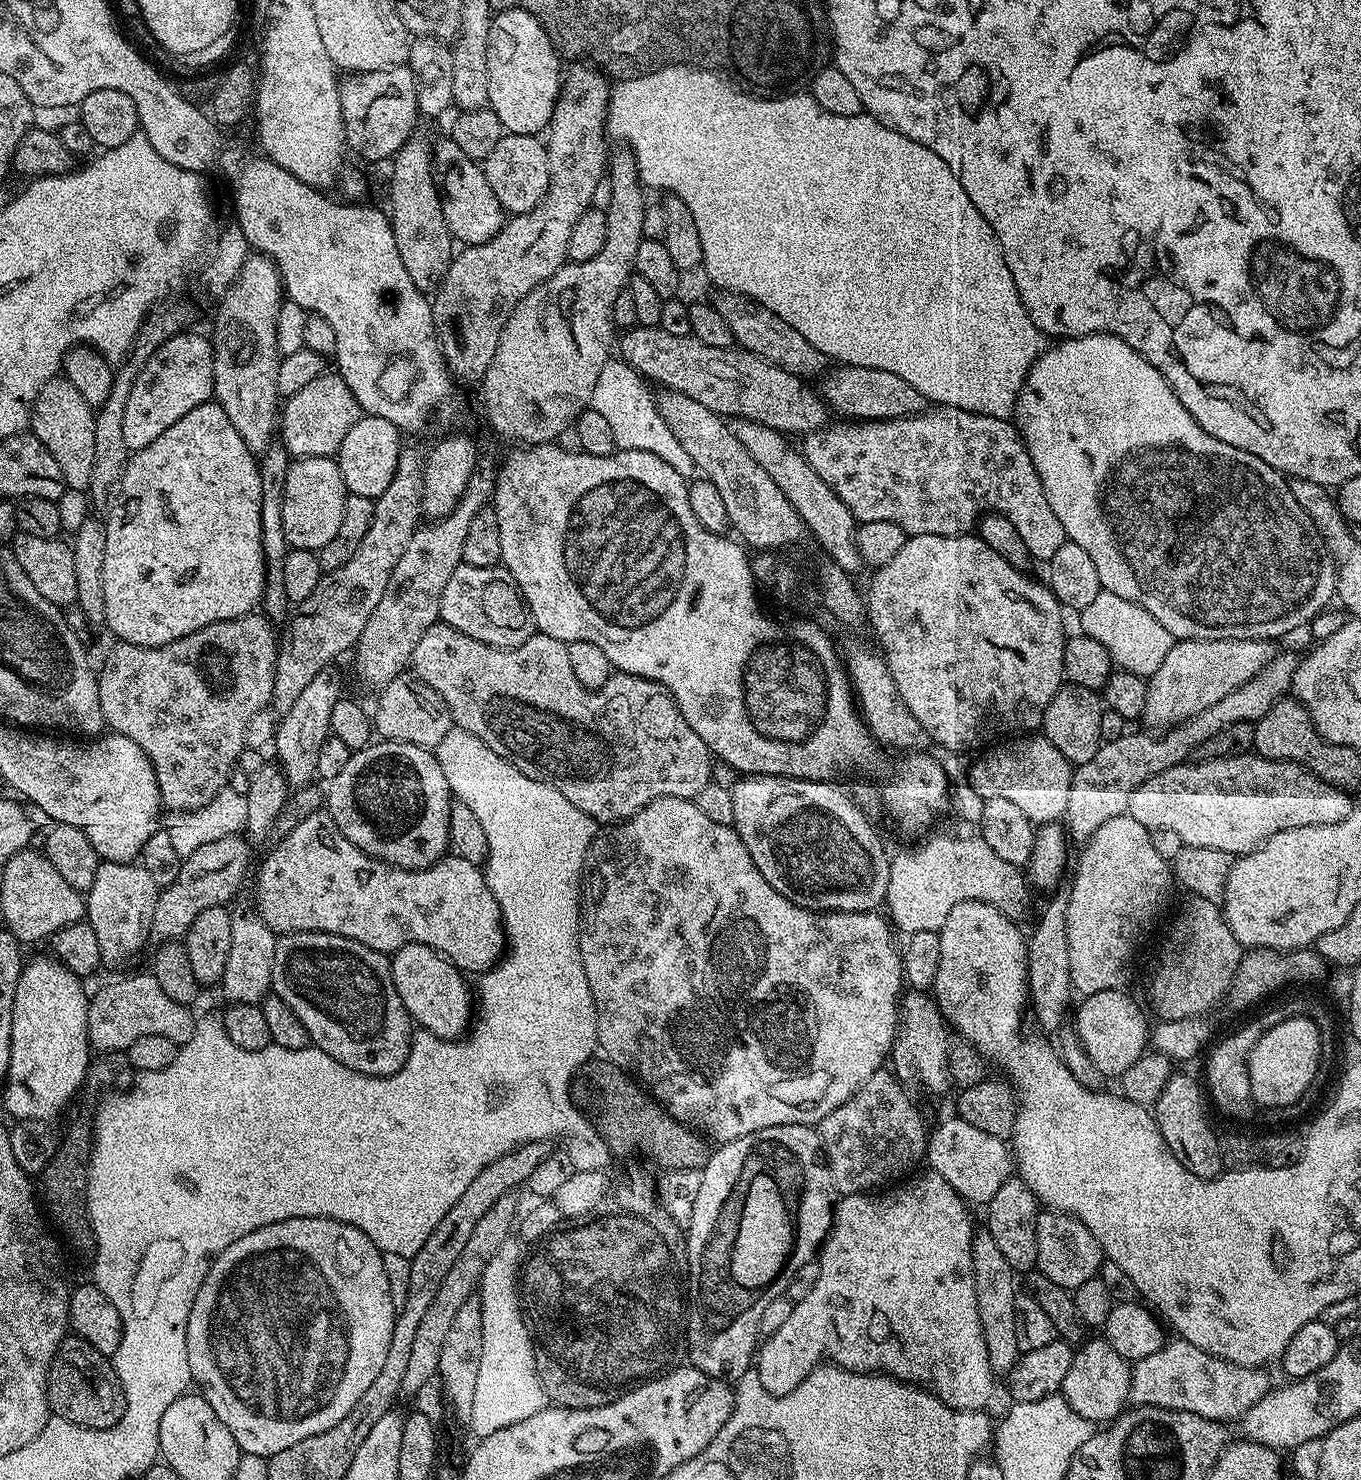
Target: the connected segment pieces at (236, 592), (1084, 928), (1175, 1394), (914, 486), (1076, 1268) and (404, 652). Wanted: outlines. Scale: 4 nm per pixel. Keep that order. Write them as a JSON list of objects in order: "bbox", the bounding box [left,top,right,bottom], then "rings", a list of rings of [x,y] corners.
[{"bbox":[102,402,264,646],"rings":[[[209,402],[190,410],[186,418],[178,418],[170,430],[160,437],[154,438],[150,446],[132,452],[124,477],[120,480],[115,493],[116,505],[112,513],[106,516],[106,562],[102,566],[102,594],[106,598],[106,628],[116,635],[117,641],[134,646],[166,646],[178,638],[186,638],[186,634],[194,634],[194,630],[202,630],[202,626],[210,626],[214,622],[233,620],[239,616],[247,616],[252,608],[264,599],[264,555],[262,554],[262,478],[257,457],[242,442],[242,434],[234,430],[234,422],[226,418],[226,410],[222,410],[219,402]]]},{"bbox":[1066,815,1174,997],"rings":[[[1130,815],[1102,822],[1102,826],[1094,830],[1094,834],[1081,848],[1084,849],[1076,864],[1076,877],[1072,880],[1072,888],[1067,891],[1066,934],[1070,946],[1072,987],[1081,997],[1085,997],[1123,985],[1124,971],[1132,960],[1136,939],[1140,931],[1150,927],[1152,919],[1163,910],[1174,887],[1174,879],[1169,861],[1164,860],[1158,850],[1154,850],[1151,831],[1142,826],[1142,822],[1134,822]]]},{"bbox":[1130,1338,1269,1422],"rings":[[[1179,1338],[1169,1339],[1154,1354],[1132,1364],[1130,1400],[1133,1405],[1182,1410],[1217,1422],[1239,1421],[1269,1390],[1264,1370],[1231,1364]]]},{"bbox":[802,406,1064,562],"rings":[[[932,406],[917,416],[840,423],[844,424],[832,422],[816,432],[807,433],[802,440],[802,455],[810,466],[814,466],[818,478],[842,498],[860,524],[894,522],[902,526],[908,536],[958,536],[971,533],[983,513],[997,512],[1014,522],[1014,530],[1022,534],[1022,542],[1026,542],[1026,550],[1033,561],[1046,562],[1054,558],[1058,546],[1064,544],[1062,522],[1058,522],[1054,510],[1050,510],[1050,502],[1046,502],[1042,478],[1038,478],[1038,470],[1034,470],[1034,462],[1030,462],[1020,429],[1011,419]]]},{"bbox":[1036,1210,1106,1290],"rings":[[[1051,1210],[1041,1211],[1036,1220],[1036,1233],[1038,1234],[1038,1258],[1036,1268],[1050,1282],[1058,1282],[1058,1286],[1075,1290],[1082,1286],[1082,1282],[1097,1279],[1100,1265],[1106,1257],[1100,1249],[1098,1238],[1090,1234],[1090,1230],[1081,1220],[1069,1216],[1066,1212],[1054,1212]]]},{"bbox":[354,471,496,690],"rings":[[[491,471],[482,472],[473,474],[470,482],[466,482],[466,490],[450,515],[416,529],[402,558],[398,558],[398,566],[394,566],[390,582],[386,582],[386,594],[382,594],[374,614],[370,614],[370,622],[366,622],[366,630],[362,630],[354,649],[356,674],[373,690],[385,688],[409,667],[414,646],[440,620],[442,590],[446,590],[450,574],[462,563],[462,542],[466,542],[470,521],[478,510],[486,507],[496,490],[495,475]]]}]

